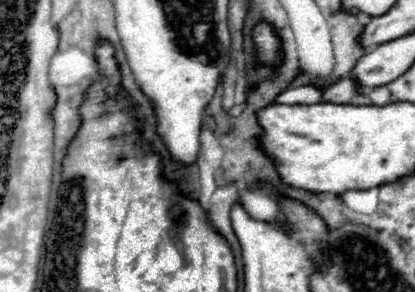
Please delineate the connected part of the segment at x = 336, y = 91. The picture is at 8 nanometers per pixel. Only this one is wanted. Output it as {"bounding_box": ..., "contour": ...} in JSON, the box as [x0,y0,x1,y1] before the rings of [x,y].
{"bounding_box":[324,76,360,104],"contour":[[[346,76],[340,82],[324,88],[324,100],[334,104],[350,104],[352,98],[358,94],[360,94],[360,86],[356,84],[356,80],[352,80],[352,76]]]}

